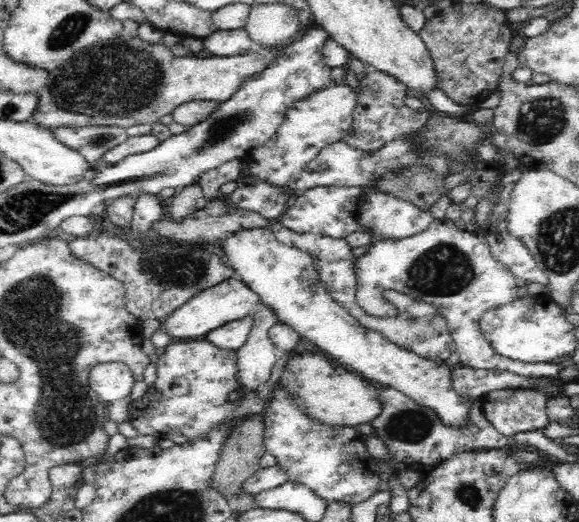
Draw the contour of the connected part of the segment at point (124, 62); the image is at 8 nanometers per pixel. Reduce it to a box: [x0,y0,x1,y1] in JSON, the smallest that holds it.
[33,35,295,128]

